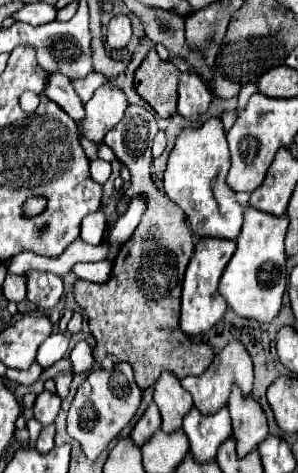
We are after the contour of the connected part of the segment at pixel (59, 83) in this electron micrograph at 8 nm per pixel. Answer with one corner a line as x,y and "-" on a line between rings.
52,75
48,81
46,81
46,87
44,87
44,95
58,103
76,123
82,121
84,117
84,107
78,99
78,95
74,93
74,87
72,87
72,81
66,81
66,77
62,75

